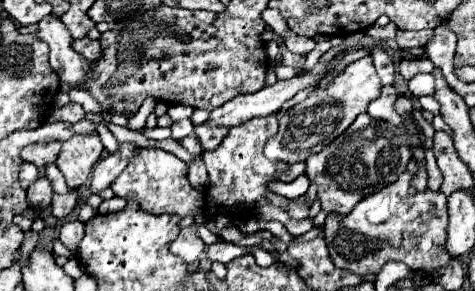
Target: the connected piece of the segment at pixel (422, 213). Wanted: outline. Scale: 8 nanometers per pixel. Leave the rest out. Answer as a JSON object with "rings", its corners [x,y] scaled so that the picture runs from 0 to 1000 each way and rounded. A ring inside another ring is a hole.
{"rings":[[[869,550],[848,605],[832,632],[819,632],[815,646],[802,646],[798,660],[773,674],[773,687],[760,687],[731,742],[705,742],[693,735],[680,777],[684,832],[693,852],[693,880],[709,921],[735,928],[735,935],[785,935],[794,942],[819,893],[853,900],[869,928],[916,928],[937,914],[949,887],[937,866],[937,825],[941,825],[941,674],[933,660],[878,660],[874,674],[861,667],[861,625],[882,584],[882,557]]]}

